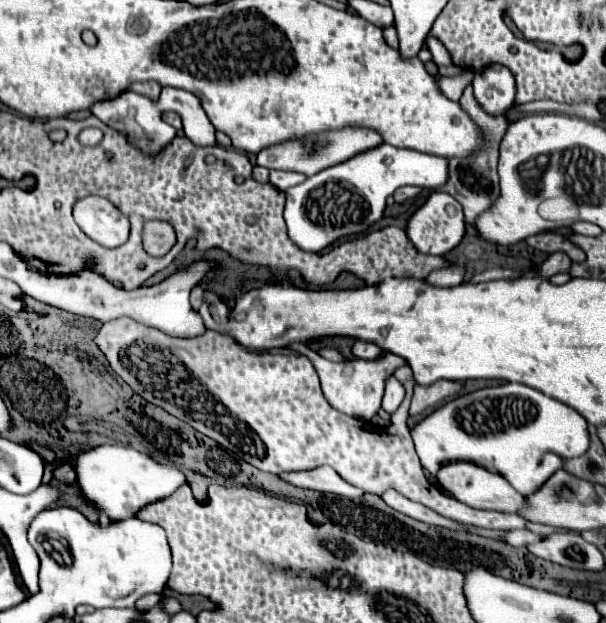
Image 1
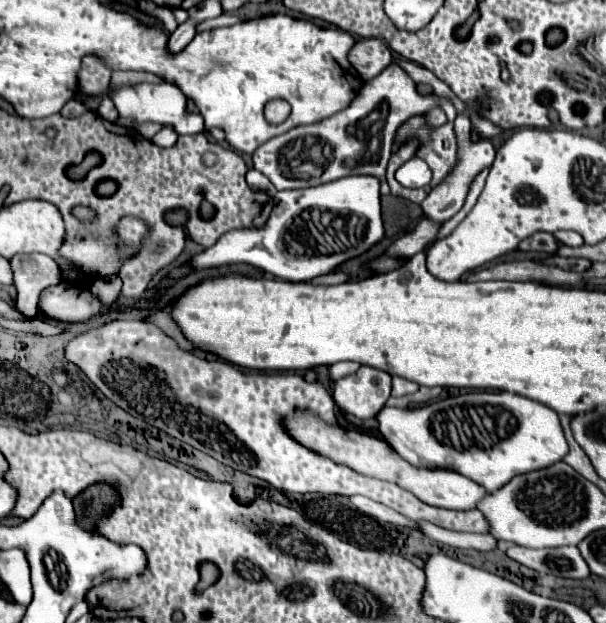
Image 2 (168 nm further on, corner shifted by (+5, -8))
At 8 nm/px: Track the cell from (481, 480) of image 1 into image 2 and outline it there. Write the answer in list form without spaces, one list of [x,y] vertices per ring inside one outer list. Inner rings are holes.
[[[298,412],[286,422],[286,426],[288,426],[290,434],[294,434],[294,438],[300,444],[304,444],[304,446],[308,446],[308,448],[312,448],[320,454],[326,454],[336,462],[342,462],[342,464],[354,468],[360,474],[382,478],[382,480],[388,480],[388,482],[396,482],[402,488],[414,492],[422,502],[426,502],[430,506],[450,508],[450,510],[474,510],[478,506],[478,502],[488,494],[474,480],[470,480],[462,474],[456,474],[454,470],[414,468],[406,460],[402,460],[398,454],[394,454],[392,448],[384,440],[362,434],[362,432],[356,432],[356,430],[342,430],[342,428],[326,426],[322,420],[318,420],[312,414]]]

